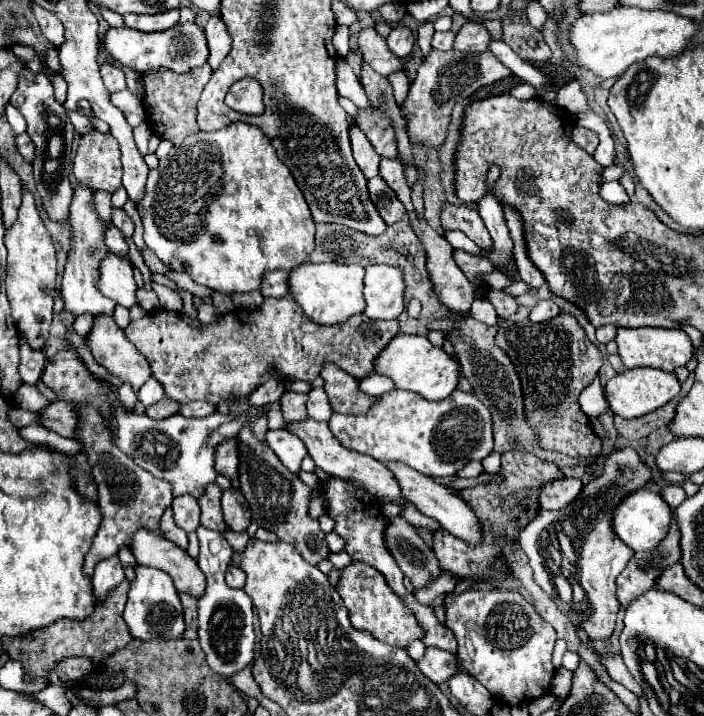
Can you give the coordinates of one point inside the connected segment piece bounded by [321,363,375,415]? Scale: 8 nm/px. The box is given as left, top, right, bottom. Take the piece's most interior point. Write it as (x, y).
(345, 397)

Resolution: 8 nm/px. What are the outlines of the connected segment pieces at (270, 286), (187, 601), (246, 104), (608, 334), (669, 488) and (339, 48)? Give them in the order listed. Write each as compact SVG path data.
M269 271L263 275L261 281L261 295L263 297L283 297L289 293L287 285L287 271Z
M179 593L181 603L183 603L183 611L185 611L185 635L187 639L197 639L197 599L193 595L187 593Z
M245 79L235 83L229 93L225 103L239 111L239 113L247 113L247 115L257 115L263 111L263 95L261 95L261 85L255 79Z
M605 325L605 327L599 327L599 329L597 329L595 339L597 339L599 343L609 343L609 341L615 339L615 333L617 333L617 329L615 329L613 325Z
M665 485L661 489L661 497L665 499L665 503L671 507L671 509L677 509L683 501L685 501L685 491L681 485Z
M339 25L337 31L335 31L335 37L333 37L333 45L335 45L335 51L345 57L349 53L349 29L345 25Z

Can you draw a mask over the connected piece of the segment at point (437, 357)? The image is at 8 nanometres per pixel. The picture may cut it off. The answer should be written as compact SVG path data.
M399 333L389 345L373 359L373 371L389 377L397 389L413 391L429 401L441 401L453 393L459 381L459 363L455 357L449 357L443 349L437 349L429 343L427 337L421 335L405 335Z

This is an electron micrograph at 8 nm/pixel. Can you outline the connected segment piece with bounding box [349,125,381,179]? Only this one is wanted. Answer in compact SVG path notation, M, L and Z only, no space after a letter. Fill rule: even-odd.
M353 125L353 129L349 131L351 133L351 147L353 147L353 157L357 161L357 165L361 167L363 175L367 179L379 175L379 161L381 157L375 153L373 145L369 143L369 139L363 135L363 131L359 127Z

